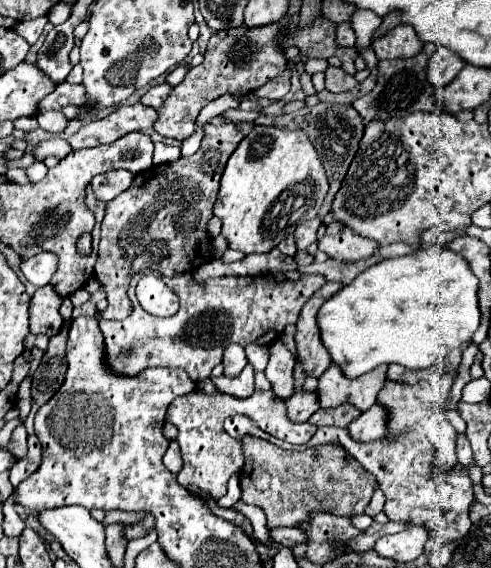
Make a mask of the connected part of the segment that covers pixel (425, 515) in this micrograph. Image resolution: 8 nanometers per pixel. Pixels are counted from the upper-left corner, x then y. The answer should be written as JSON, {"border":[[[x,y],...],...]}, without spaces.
{"border":[[[232,416],[224,422],[224,428],[230,436],[242,440],[244,436],[258,436],[262,440],[268,440],[272,444],[278,444],[278,448],[286,448],[286,450],[306,450],[312,448],[316,444],[328,444],[328,442],[338,442],[346,448],[348,454],[352,454],[354,458],[358,458],[358,462],[376,476],[384,496],[386,496],[386,504],[384,504],[384,514],[392,520],[392,522],[408,522],[408,524],[416,524],[422,528],[428,528],[430,538],[434,538],[434,542],[438,546],[444,546],[448,542],[454,542],[458,538],[462,538],[472,522],[468,518],[468,508],[474,500],[472,494],[472,482],[468,478],[468,472],[462,466],[456,466],[452,472],[448,472],[442,478],[434,478],[430,474],[432,470],[432,454],[434,448],[430,446],[430,442],[426,440],[426,436],[418,434],[418,432],[410,432],[394,442],[388,440],[376,440],[370,444],[360,444],[354,442],[346,428],[336,428],[336,426],[322,426],[316,430],[316,434],[312,436],[312,440],[308,440],[302,446],[292,446],[284,440],[262,432],[260,428],[256,428],[246,416]]]}

